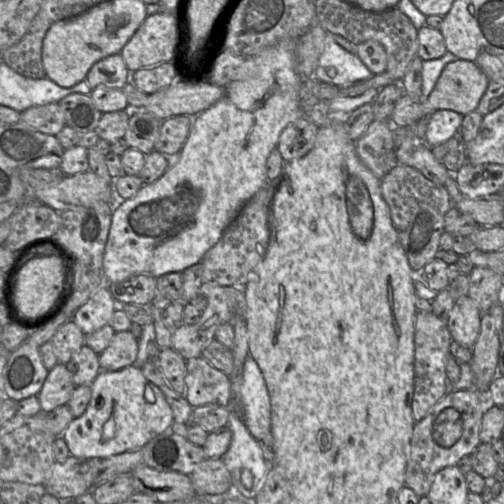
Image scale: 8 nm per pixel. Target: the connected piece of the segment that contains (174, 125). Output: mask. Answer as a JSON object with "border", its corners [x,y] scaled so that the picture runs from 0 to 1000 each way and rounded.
{"border":[[[353,228],[323,238],[306,298],[337,315],[347,313],[375,268],[381,238],[383,234],[371,228]]]}

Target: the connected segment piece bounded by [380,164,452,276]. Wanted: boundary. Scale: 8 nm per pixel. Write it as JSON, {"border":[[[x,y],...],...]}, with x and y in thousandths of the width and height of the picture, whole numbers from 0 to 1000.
{"border":[[[790,325],[754,359],[758,391],[774,417],[790,476],[808,508],[810,522],[825,548],[841,528],[865,512],[873,470],[881,460],[881,429],[897,411],[883,367],[871,367],[808,327]]]}

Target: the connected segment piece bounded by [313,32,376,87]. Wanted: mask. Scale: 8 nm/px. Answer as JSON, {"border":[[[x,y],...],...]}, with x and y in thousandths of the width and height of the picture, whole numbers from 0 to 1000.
{"border":[[[651,63],[621,155],[671,173],[690,173],[740,149],[746,147],[728,135],[710,109],[677,93],[663,79],[663,67]]]}

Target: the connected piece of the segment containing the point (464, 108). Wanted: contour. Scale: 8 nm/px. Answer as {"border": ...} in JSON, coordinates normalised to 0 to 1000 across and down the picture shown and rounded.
{"border":[[[907,117],[889,125],[871,157],[867,159],[855,187],[847,196],[837,198],[829,238],[815,250],[819,268],[831,282],[843,284],[843,266],[849,246],[849,232],[867,218],[897,218],[917,230],[944,220],[948,206],[968,171],[968,155],[962,143],[942,121]]]}

